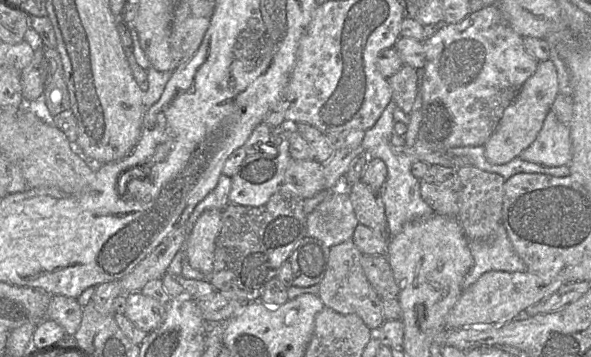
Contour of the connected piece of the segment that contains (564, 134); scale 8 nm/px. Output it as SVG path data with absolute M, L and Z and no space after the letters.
M550 110L536 139L518 157L541 166L568 165L572 159L569 125L561 123Z

